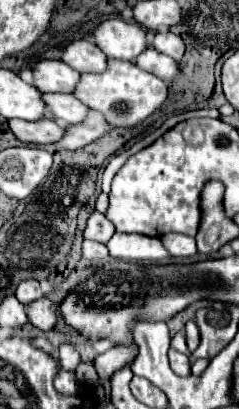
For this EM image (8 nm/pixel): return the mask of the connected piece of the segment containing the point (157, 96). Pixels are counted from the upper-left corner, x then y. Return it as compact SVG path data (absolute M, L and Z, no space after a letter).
M109 59L105 73L81 73L81 81L77 83L77 89L73 95L87 105L89 109L95 109L103 113L105 121L113 127L135 127L143 119L147 119L151 113L155 113L167 99L167 83L155 77L153 73L147 73L143 69L137 69L133 61L117 61Z

